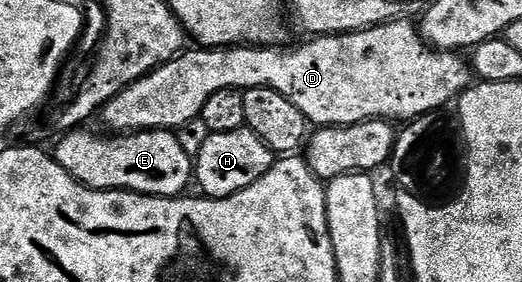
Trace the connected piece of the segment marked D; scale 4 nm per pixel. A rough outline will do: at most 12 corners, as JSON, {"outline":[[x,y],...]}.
{"outline":[[392,19],[293,51],[185,50],[102,109],[172,131],[222,89],[309,124],[411,121],[469,90],[455,51]]}

